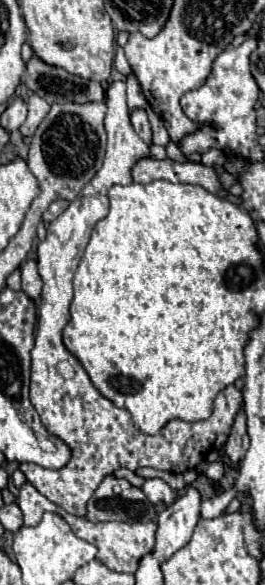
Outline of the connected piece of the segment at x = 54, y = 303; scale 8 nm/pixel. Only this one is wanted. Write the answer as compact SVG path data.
M122 81L110 83L106 91L106 105L108 149L104 165L86 183L80 195L70 203L70 207L48 225L48 235L38 245L38 273L42 275L44 289L42 303L38 307L40 317L36 345L32 349L30 401L38 411L44 427L52 435L64 439L66 445L72 449L72 459L66 467L58 471L42 469L38 465L20 465L20 471L44 497L78 517L86 513L86 503L96 487L102 483L102 479L120 467L126 467L130 471L138 467L154 467L168 473L184 473L188 469L196 469L196 465L202 463L206 455L214 449L216 435L230 433L234 415L242 405L242 393L234 385L228 385L218 393L214 401L214 411L208 419L196 423L176 419L170 421L158 435L146 435L134 427L130 411L118 409L112 401L98 393L78 359L62 343L62 329L70 321L68 307L72 301L72 277L84 255L94 225L108 215L108 189L112 185L130 185L132 167L140 159L150 155L150 147L142 143L138 135L134 135L134 127L130 123L126 107L126 85Z

